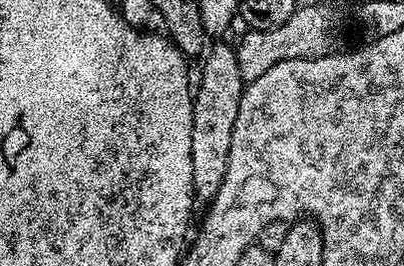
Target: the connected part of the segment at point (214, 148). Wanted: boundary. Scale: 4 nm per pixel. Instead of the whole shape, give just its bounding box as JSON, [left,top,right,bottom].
[193,45,245,203]

